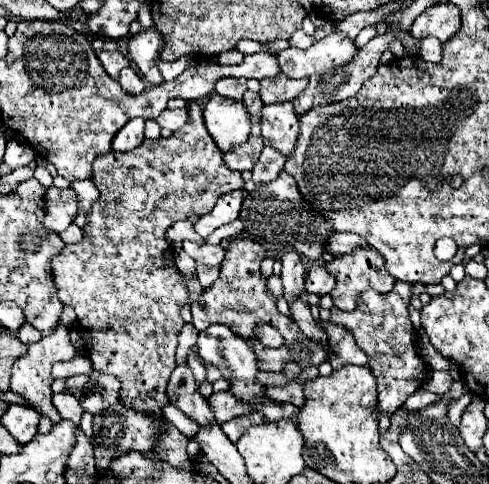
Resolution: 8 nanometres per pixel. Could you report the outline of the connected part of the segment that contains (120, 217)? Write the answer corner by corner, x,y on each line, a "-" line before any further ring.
191,101
187,109
187,127
171,133
171,137
157,141
145,139
141,147
129,153
111,151
109,155
97,157
97,163
93,163
93,183
101,195
89,211
89,227
85,227
83,241
65,245
65,249
51,259
57,297
63,305
75,309
93,367
121,381
119,401
125,407
157,415
159,419
163,419
161,409
169,403
165,389
175,369
177,335
185,325
181,309
187,303
187,289
175,267
173,249
165,239
165,231
191,213
209,213
223,193
243,187
241,173
225,165
223,153
207,133
201,107

